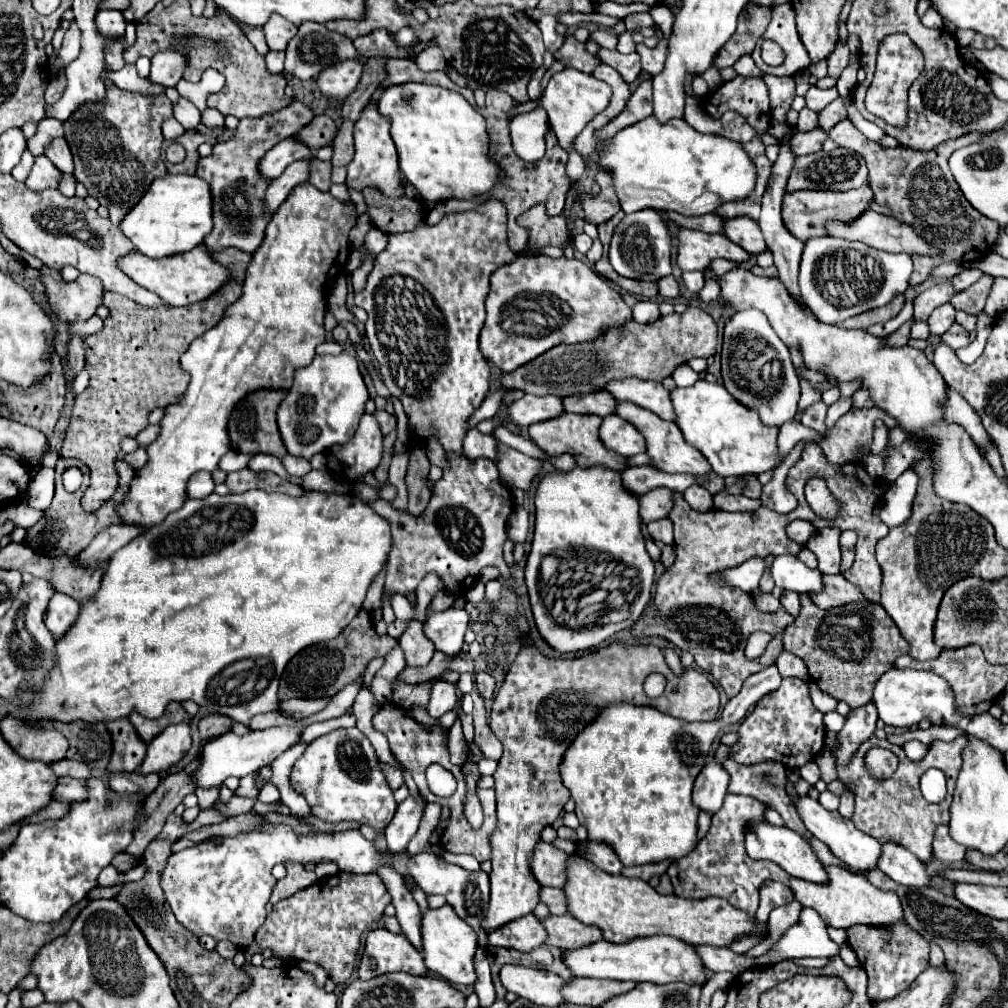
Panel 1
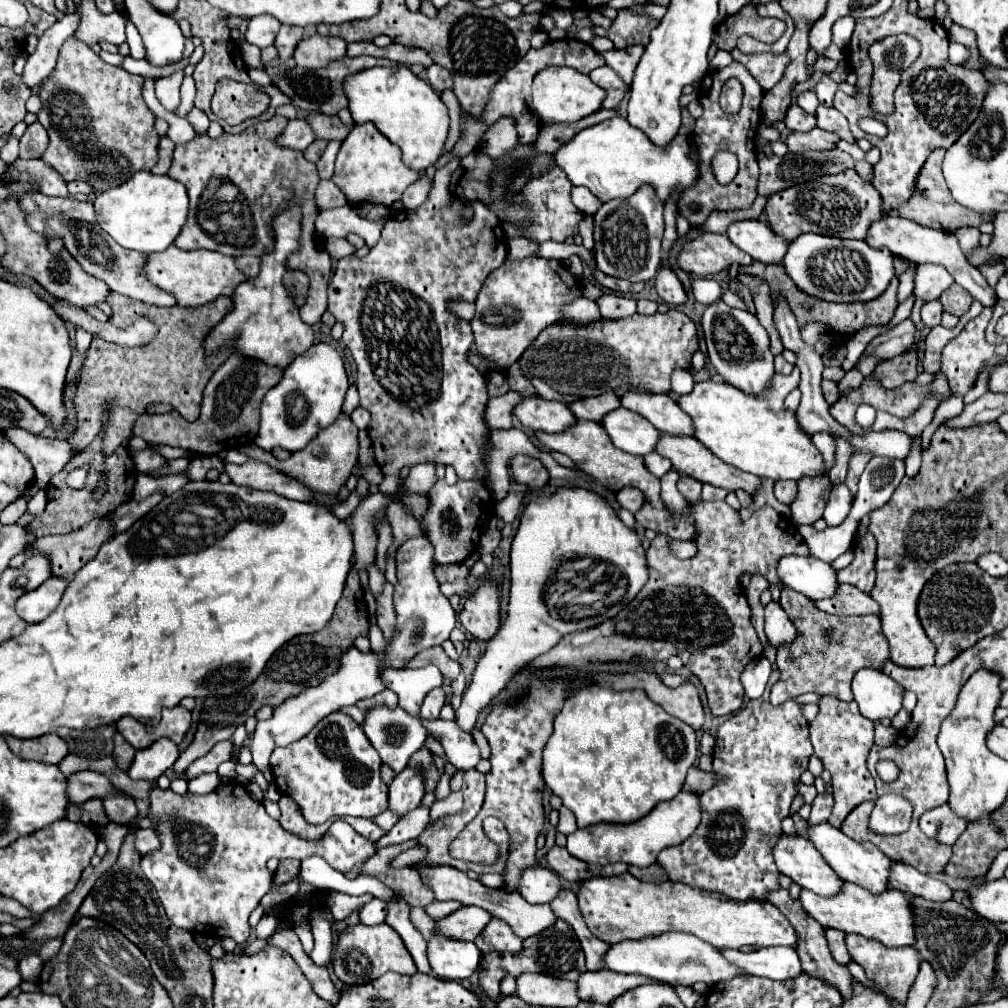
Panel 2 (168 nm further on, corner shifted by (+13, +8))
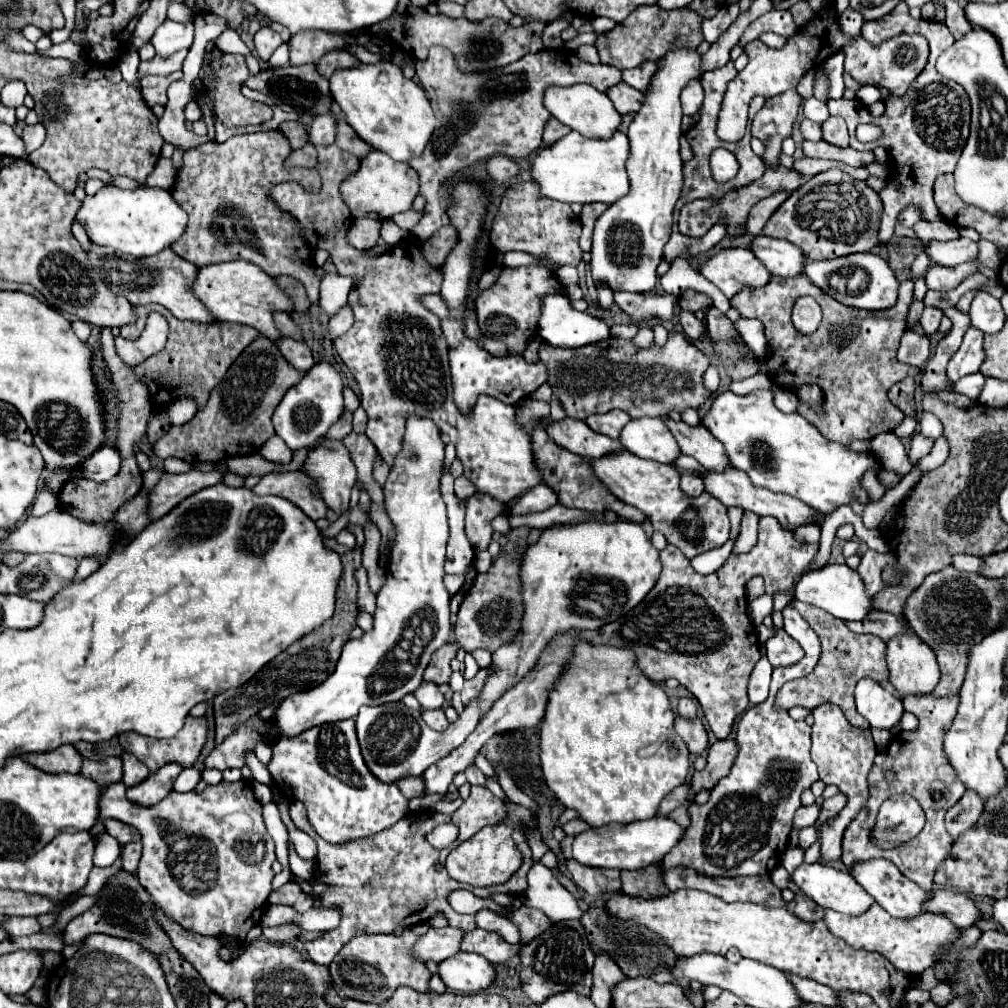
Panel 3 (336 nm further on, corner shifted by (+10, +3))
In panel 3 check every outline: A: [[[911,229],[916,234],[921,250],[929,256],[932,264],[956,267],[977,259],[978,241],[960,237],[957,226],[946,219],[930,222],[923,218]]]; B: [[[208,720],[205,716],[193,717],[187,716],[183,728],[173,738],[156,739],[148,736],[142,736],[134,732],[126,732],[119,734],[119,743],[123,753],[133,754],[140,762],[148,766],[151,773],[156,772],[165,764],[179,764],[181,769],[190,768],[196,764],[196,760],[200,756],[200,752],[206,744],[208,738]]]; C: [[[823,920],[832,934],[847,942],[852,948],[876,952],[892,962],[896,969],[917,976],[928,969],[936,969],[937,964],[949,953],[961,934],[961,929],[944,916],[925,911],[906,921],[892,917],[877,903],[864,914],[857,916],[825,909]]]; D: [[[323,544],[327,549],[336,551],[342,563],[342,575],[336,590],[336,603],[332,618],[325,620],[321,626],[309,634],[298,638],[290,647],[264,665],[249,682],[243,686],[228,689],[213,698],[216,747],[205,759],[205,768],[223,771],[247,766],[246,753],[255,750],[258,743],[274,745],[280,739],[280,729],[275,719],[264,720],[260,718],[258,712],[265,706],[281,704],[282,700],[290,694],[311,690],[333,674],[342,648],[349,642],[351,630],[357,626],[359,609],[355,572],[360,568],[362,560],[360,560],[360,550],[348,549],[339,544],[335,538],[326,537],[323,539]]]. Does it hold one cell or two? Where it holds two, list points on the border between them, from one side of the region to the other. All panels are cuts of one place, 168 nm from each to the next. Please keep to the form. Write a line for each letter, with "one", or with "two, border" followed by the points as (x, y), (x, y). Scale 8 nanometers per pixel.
A: two, border (959, 237), (947, 241), (933, 240), (920, 243)
B: one
C: one
D: two, border (257, 714), (255, 713), (244, 721), (216, 745)

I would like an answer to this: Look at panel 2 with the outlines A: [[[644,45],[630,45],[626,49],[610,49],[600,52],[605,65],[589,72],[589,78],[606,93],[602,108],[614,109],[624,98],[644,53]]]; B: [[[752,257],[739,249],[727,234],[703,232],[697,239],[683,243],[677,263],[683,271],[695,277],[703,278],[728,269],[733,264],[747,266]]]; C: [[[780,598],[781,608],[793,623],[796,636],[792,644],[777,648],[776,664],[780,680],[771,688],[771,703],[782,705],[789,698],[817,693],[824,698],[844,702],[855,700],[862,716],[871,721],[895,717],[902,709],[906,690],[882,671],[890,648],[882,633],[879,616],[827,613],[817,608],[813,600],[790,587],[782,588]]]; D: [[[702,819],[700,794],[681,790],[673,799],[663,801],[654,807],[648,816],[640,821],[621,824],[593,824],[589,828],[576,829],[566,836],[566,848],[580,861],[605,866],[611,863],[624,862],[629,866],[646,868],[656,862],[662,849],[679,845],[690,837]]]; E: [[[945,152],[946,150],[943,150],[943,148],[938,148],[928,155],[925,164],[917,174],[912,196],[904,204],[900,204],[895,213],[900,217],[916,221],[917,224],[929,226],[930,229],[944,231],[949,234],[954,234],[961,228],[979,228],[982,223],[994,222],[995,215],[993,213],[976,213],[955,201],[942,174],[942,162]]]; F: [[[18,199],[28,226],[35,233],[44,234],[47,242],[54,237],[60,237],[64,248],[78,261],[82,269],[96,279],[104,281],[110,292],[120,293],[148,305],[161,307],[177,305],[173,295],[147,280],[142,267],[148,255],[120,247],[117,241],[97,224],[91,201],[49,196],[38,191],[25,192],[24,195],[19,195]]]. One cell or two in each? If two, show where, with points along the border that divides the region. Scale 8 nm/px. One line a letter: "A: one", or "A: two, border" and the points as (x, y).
A: two, border (605, 65), (607, 64), (628, 87)
B: one
C: two, border (881, 670), (863, 667), (852, 677), (851, 689), (854, 699)
D: one
E: one
F: one

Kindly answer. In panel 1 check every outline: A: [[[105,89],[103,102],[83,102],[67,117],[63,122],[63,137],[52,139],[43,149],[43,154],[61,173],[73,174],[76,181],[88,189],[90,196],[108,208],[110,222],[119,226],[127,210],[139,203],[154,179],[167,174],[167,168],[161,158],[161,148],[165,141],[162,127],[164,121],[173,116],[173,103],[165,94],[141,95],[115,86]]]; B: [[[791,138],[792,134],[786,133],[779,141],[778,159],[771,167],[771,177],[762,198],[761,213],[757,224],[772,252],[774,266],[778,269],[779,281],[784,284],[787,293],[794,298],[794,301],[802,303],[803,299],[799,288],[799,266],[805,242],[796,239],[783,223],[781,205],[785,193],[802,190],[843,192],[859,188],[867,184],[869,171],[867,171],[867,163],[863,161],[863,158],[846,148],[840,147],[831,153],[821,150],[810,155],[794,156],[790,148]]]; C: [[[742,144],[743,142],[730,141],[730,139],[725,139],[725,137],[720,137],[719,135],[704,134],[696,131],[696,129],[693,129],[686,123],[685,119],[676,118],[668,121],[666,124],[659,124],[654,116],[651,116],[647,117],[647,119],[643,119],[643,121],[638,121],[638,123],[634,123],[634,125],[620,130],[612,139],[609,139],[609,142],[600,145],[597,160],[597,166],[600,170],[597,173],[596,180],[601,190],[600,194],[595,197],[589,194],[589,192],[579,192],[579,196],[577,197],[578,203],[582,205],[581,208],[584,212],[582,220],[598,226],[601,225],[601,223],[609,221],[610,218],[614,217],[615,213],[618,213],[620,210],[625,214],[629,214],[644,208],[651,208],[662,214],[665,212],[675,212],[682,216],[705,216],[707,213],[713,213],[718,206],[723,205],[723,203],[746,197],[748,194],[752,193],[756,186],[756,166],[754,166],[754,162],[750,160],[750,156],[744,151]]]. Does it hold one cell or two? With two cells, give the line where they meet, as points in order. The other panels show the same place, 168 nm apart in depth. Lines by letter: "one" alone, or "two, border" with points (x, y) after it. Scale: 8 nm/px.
A: two, border (63, 135), (72, 156), (73, 173)
B: two, border (795, 156), (785, 185), (787, 191)
C: two, border (599, 172), (604, 171), (610, 177), (611, 187), (621, 209)

